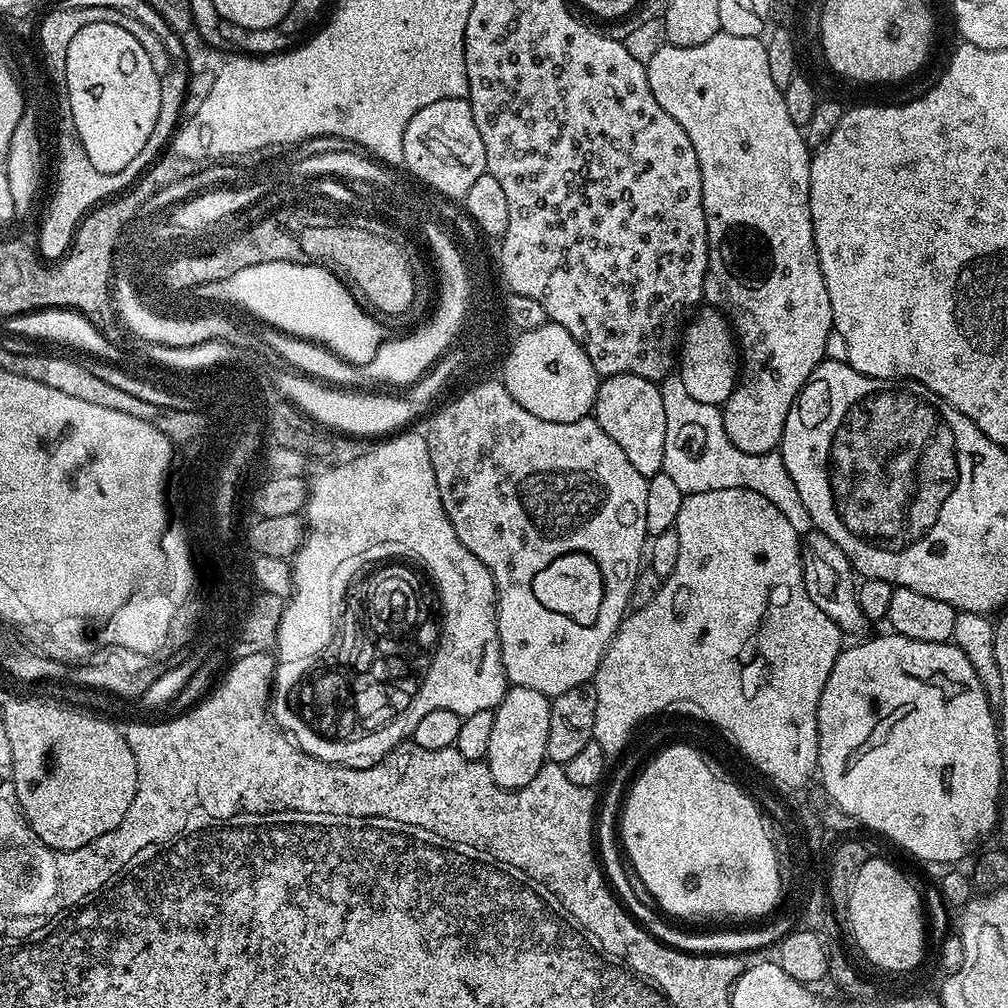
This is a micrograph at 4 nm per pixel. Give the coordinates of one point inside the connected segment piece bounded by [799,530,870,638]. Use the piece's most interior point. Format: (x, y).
(827, 573)

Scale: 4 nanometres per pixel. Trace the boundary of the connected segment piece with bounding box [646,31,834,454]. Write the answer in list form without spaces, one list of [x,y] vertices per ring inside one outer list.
[[[720,31],[714,34],[714,38],[710,38],[710,42],[702,42],[702,46],[679,48],[667,43],[654,54],[646,67],[650,90],[654,98],[658,98],[658,106],[662,106],[662,110],[666,110],[666,114],[670,114],[670,118],[674,118],[674,122],[678,122],[678,126],[686,130],[686,138],[690,138],[690,146],[694,146],[694,154],[698,154],[698,166],[702,174],[702,210],[706,214],[708,231],[708,273],[704,279],[704,300],[730,317],[734,336],[738,341],[738,352],[742,357],[742,375],[730,398],[722,406],[726,438],[730,438],[730,442],[734,442],[738,450],[746,450],[746,454],[775,452],[784,433],[786,414],[790,414],[792,405],[796,403],[798,394],[804,389],[804,383],[810,379],[813,370],[826,359],[826,338],[834,331],[830,294],[826,294],[826,282],[822,278],[822,266],[818,262],[814,246],[814,230],[808,205],[812,157],[805,133],[790,120],[784,93],[781,88],[774,86],[774,81],[770,78],[768,45],[759,36],[739,36]]]

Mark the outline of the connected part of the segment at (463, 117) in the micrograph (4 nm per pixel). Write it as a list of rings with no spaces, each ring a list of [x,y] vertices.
[[[446,98],[422,106],[406,126],[402,150],[406,151],[408,164],[415,172],[452,195],[474,186],[475,180],[486,172],[482,134],[478,134],[478,126],[474,126],[474,114],[467,99]]]

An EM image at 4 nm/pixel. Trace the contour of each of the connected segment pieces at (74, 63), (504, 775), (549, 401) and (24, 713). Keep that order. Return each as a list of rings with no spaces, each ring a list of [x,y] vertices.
[[[94,22],[83,26],[75,35],[68,52],[68,91],[70,109],[73,110],[74,126],[77,136],[84,136],[88,144],[88,156],[96,168],[120,168],[124,160],[132,160],[136,152],[140,153],[140,144],[156,120],[156,83],[161,75],[150,66],[149,55],[142,48],[135,32],[126,30],[121,24]]]
[[[509,687],[508,693],[494,710],[494,731],[490,734],[490,750],[486,761],[499,788],[521,788],[534,782],[534,774],[546,762],[546,734],[550,734],[549,697],[538,690]]]
[[[549,322],[529,332],[520,332],[517,337],[504,360],[502,377],[504,388],[512,395],[514,402],[530,410],[534,418],[542,418],[546,422],[565,424],[585,419],[595,409],[601,377],[597,376],[586,350],[582,350],[582,346],[570,338],[570,330],[562,330],[562,326]]]
[[[40,696],[8,700],[2,715],[6,718],[6,735],[10,738],[10,775],[16,787],[14,799],[42,843],[59,852],[78,850],[120,825],[138,790],[138,766],[134,766],[134,754],[119,727],[115,728],[110,721],[92,712],[83,712],[56,700],[43,700]]]

